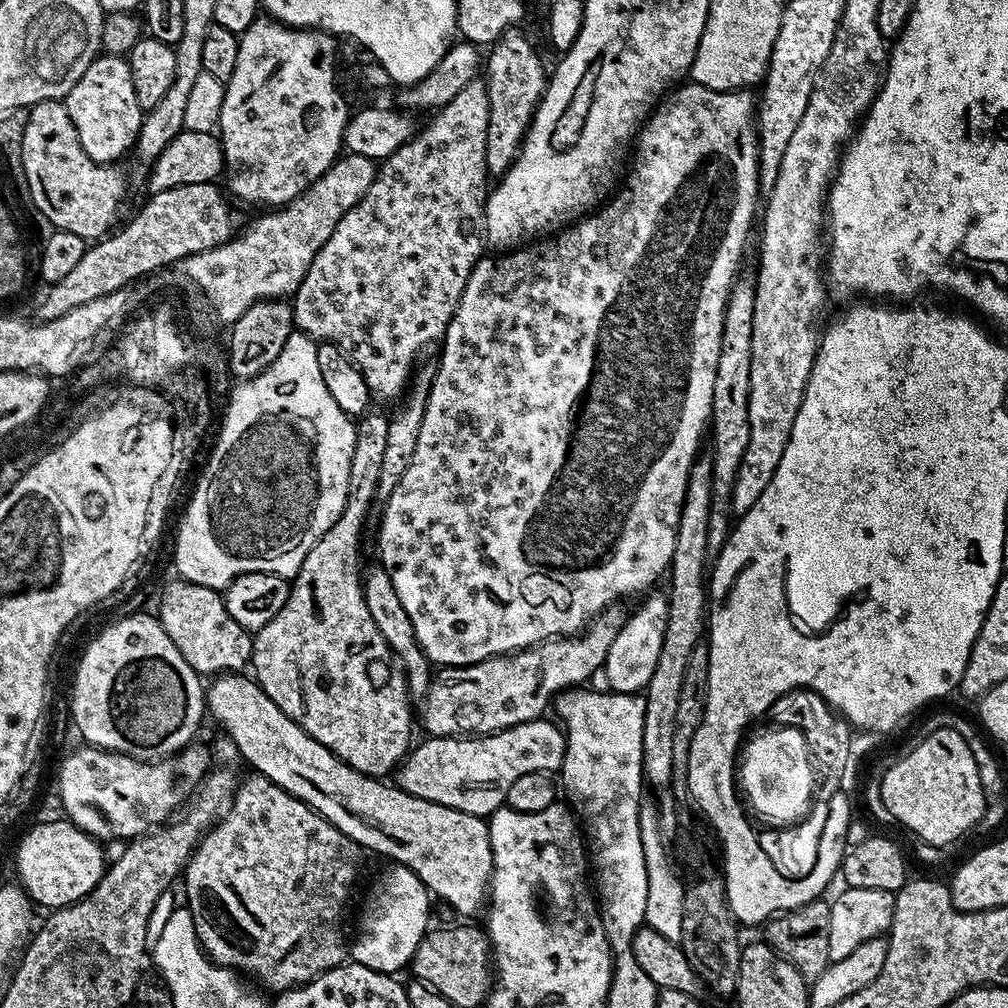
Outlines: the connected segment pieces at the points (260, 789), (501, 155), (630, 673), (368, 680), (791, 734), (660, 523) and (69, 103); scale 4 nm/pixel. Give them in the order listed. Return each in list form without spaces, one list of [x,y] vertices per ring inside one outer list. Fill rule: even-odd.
[[[248,774],[236,785],[236,795],[232,798],[232,805],[227,812],[205,832],[200,843],[196,845],[196,851],[184,865],[182,873],[182,884],[184,880],[184,896],[186,906],[190,914],[194,916],[194,926],[200,939],[200,944],[204,947],[205,954],[215,964],[220,964],[223,968],[239,970],[245,977],[253,976],[261,989],[269,988],[272,994],[287,992],[290,988],[299,988],[302,984],[308,984],[315,976],[321,976],[326,970],[336,968],[345,963],[349,955],[350,948],[344,944],[344,928],[340,923],[344,920],[344,903],[348,900],[348,895],[352,892],[352,883],[356,880],[356,871],[360,868],[360,855],[362,849],[359,844],[354,843],[346,834],[342,834],[334,827],[329,820],[322,818],[309,808],[301,800],[296,800],[286,790],[282,790],[270,778],[259,774]]]
[[[520,26],[507,28],[497,40],[492,41],[486,52],[486,83],[490,98],[486,166],[496,178],[503,176],[515,164],[516,157],[520,154],[520,145],[524,142],[528,127],[532,125],[532,115],[536,112],[546,87],[544,64],[522,29]]]
[[[652,596],[636,613],[625,619],[622,630],[618,630],[618,638],[610,646],[610,654],[606,654],[602,676],[608,679],[607,687],[614,692],[640,694],[647,689],[650,678],[654,678],[654,666],[658,666],[658,654],[662,654],[662,638],[666,630],[668,617],[668,597]]]
[[[369,410],[359,417],[354,455],[350,458],[346,506],[338,522],[334,522],[334,526],[330,526],[330,530],[326,530],[326,534],[322,534],[322,538],[310,546],[302,566],[291,581],[282,610],[278,610],[278,614],[274,614],[274,618],[270,618],[270,622],[255,633],[250,661],[251,671],[256,671],[256,683],[295,724],[302,726],[302,730],[322,742],[322,746],[329,748],[354,770],[377,778],[387,777],[387,772],[395,773],[414,744],[414,712],[408,709],[410,693],[408,682],[404,679],[404,667],[386,638],[382,638],[382,630],[374,626],[370,610],[366,610],[362,574],[357,568],[360,562],[360,530],[371,504],[374,504],[378,477],[382,474],[388,421],[387,415],[383,416],[375,410]]]
[[[776,726],[754,737],[748,746],[745,745],[744,751],[740,764],[740,784],[753,808],[776,822],[788,822],[796,817],[799,819],[811,803],[812,784],[816,782],[805,736],[793,728]]]
[[[684,82],[684,83],[681,83],[681,84],[680,84],[680,85],[679,85],[679,87],[677,87],[677,88],[680,88],[680,89],[678,89],[678,90],[677,90],[677,92],[675,92],[675,90],[672,90],[672,91],[669,91],[669,92],[668,92],[668,93],[667,93],[667,95],[665,95],[665,96],[664,96],[664,97],[663,97],[663,99],[661,99],[661,100],[660,100],[660,101],[659,101],[659,103],[657,103],[657,105],[656,105],[656,107],[655,107],[655,109],[654,109],[654,111],[653,111],[653,112],[652,112],[652,113],[651,113],[651,115],[649,115],[649,117],[648,117],[648,119],[647,119],[647,120],[645,120],[645,121],[644,121],[644,123],[643,123],[643,125],[642,125],[642,127],[641,127],[641,128],[640,128],[640,129],[639,129],[639,132],[638,132],[638,135],[637,135],[637,136],[636,136],[636,137],[635,137],[635,140],[634,140],[634,144],[637,144],[637,148],[636,148],[636,153],[634,153],[634,154],[633,154],[633,156],[632,156],[632,165],[630,165],[630,166],[629,166],[629,168],[628,168],[628,177],[626,177],[626,178],[625,178],[625,180],[624,180],[624,177],[623,177],[623,180],[622,180],[622,183],[621,183],[621,184],[620,184],[620,185],[619,185],[619,187],[617,187],[617,188],[616,188],[616,189],[615,189],[615,191],[613,191],[613,192],[612,192],[612,193],[611,193],[611,196],[610,196],[610,199],[609,199],[609,200],[608,200],[608,201],[607,201],[607,203],[605,203],[605,204],[604,204],[604,205],[603,205],[603,206],[600,206],[600,207],[597,207],[597,208],[596,208],[596,209],[595,209],[595,211],[593,211],[593,212],[592,212],[592,213],[591,213],[591,214],[588,214],[588,215],[585,215],[585,216],[584,216],[584,217],[583,217],[583,218],[581,218],[581,219],[579,219],[579,220],[577,220],[577,221],[576,221],[576,223],[574,223],[574,224],[569,224],[569,225],[568,225],[568,227],[567,227],[567,228],[561,228],[561,229],[560,229],[560,231],[559,231],[559,232],[557,232],[557,233],[555,233],[555,236],[554,236],[554,238],[541,238],[541,239],[539,239],[539,240],[537,240],[537,241],[535,241],[535,242],[533,242],[533,243],[531,243],[531,244],[525,244],[525,245],[524,245],[524,247],[523,247],[523,248],[521,248],[521,249],[519,249],[519,250],[508,250],[508,251],[505,251],[505,252],[504,252],[504,253],[503,253],[503,254],[492,254],[492,255],[496,255],[496,256],[488,256],[488,255],[489,255],[489,254],[484,254],[484,255],[481,255],[481,257],[480,257],[480,260],[479,260],[479,261],[478,261],[478,263],[477,263],[477,264],[476,264],[476,265],[475,265],[475,266],[474,266],[474,270],[473,270],[473,271],[472,271],[472,273],[471,273],[471,274],[470,274],[470,278],[469,278],[469,279],[468,279],[468,281],[467,281],[467,282],[466,282],[466,286],[465,286],[465,287],[464,287],[464,289],[463,289],[463,290],[462,290],[462,298],[461,298],[461,299],[460,299],[460,301],[459,301],[459,302],[458,302],[458,306],[457,306],[457,307],[456,307],[456,312],[455,312],[455,314],[454,314],[454,315],[453,315],[453,316],[452,316],[452,321],[450,321],[450,322],[449,322],[449,324],[448,324],[448,328],[447,328],[447,329],[446,329],[446,330],[445,330],[445,332],[444,332],[444,339],[443,339],[443,341],[442,341],[442,347],[444,347],[444,349],[442,349],[442,350],[441,350],[441,352],[440,352],[440,365],[438,365],[438,366],[437,366],[437,365],[435,365],[435,368],[434,368],[434,375],[433,375],[433,378],[432,378],[432,389],[431,389],[431,390],[430,390],[430,394],[429,394],[429,395],[428,395],[428,401],[427,401],[427,402],[426,402],[426,410],[425,410],[425,411],[424,411],[424,417],[423,417],[423,418],[422,418],[422,430],[418,430],[418,446],[414,446],[414,458],[413,458],[413,459],[412,459],[412,461],[411,461],[411,462],[410,462],[410,466],[406,466],[406,474],[402,474],[402,482],[398,482],[398,486],[394,486],[394,490],[393,490],[393,491],[392,491],[392,493],[391,493],[391,494],[390,494],[390,498],[389,498],[389,499],[388,499],[388,500],[386,500],[386,501],[383,501],[383,504],[382,504],[382,508],[384,508],[384,517],[382,517],[382,518],[381,518],[381,520],[380,520],[380,560],[381,560],[381,561],[380,561],[380,560],[379,560],[379,563],[380,563],[380,564],[381,564],[381,565],[382,565],[382,567],[383,567],[383,569],[384,569],[384,571],[385,571],[385,572],[388,572],[388,573],[389,573],[389,574],[390,574],[390,582],[394,582],[394,590],[398,590],[398,599],[400,599],[400,600],[401,600],[401,602],[402,602],[402,606],[403,606],[403,608],[405,608],[405,609],[406,609],[406,614],[410,614],[410,622],[411,622],[411,623],[412,623],[412,625],[413,625],[413,626],[414,626],[414,635],[415,635],[415,636],[416,636],[416,641],[417,641],[417,642],[419,642],[419,643],[420,643],[420,649],[421,649],[421,650],[423,650],[423,652],[424,652],[424,654],[425,654],[425,656],[427,656],[427,657],[428,657],[428,659],[429,659],[429,661],[431,661],[431,663],[432,663],[432,664],[433,664],[433,665],[436,665],[436,666],[447,666],[447,667],[449,667],[449,668],[461,668],[461,667],[462,667],[462,666],[466,666],[466,665],[467,665],[467,664],[477,664],[477,663],[478,663],[478,662],[482,662],[482,661],[483,661],[483,660],[489,660],[489,658],[491,658],[491,656],[503,656],[503,655],[505,655],[505,654],[511,654],[511,653],[513,653],[513,652],[521,652],[521,651],[522,651],[522,649],[523,649],[523,648],[531,648],[531,647],[532,647],[532,645],[534,645],[534,644],[540,644],[540,643],[541,643],[541,642],[543,642],[543,640],[551,640],[551,639],[553,639],[553,638],[559,638],[559,637],[561,637],[561,636],[575,636],[575,635],[577,635],[577,633],[579,633],[579,632],[580,632],[580,631],[581,631],[581,629],[583,629],[583,628],[584,628],[584,627],[585,627],[585,625],[587,625],[587,623],[588,623],[588,621],[589,621],[589,620],[591,620],[591,619],[592,619],[592,617],[594,617],[594,616],[597,616],[597,614],[599,614],[599,612],[602,612],[602,611],[604,611],[604,609],[605,609],[605,608],[607,608],[607,607],[608,607],[608,605],[609,605],[609,604],[611,604],[611,603],[613,603],[613,602],[616,602],[616,601],[619,601],[619,600],[620,600],[620,599],[621,599],[621,598],[620,598],[620,597],[619,597],[619,596],[628,596],[628,595],[630,595],[630,594],[631,594],[631,592],[638,592],[638,591],[640,591],[640,590],[641,590],[641,589],[642,589],[642,588],[648,588],[648,587],[650,587],[650,586],[651,586],[651,584],[652,584],[652,583],[654,583],[654,582],[655,582],[655,580],[656,580],[656,576],[660,576],[660,575],[662,575],[662,574],[663,574],[663,572],[664,572],[664,575],[665,575],[665,573],[667,573],[667,572],[668,572],[668,571],[669,571],[669,568],[670,568],[670,565],[671,565],[671,563],[672,563],[672,555],[673,555],[673,554],[674,554],[674,542],[675,542],[675,541],[676,541],[676,535],[677,535],[677,534],[678,534],[678,522],[679,522],[679,521],[680,521],[680,511],[681,511],[681,510],[682,510],[682,506],[683,506],[683,505],[684,505],[684,494],[685,494],[685,492],[686,492],[686,486],[687,486],[687,485],[688,485],[688,475],[689,475],[689,474],[690,474],[690,470],[691,470],[691,469],[692,469],[692,464],[693,464],[693,463],[694,463],[694,462],[695,462],[695,461],[696,461],[696,457],[697,457],[697,455],[698,455],[698,453],[699,453],[699,452],[700,452],[700,451],[701,451],[701,448],[700,448],[700,439],[702,439],[702,438],[703,438],[703,436],[704,436],[704,439],[705,439],[705,436],[706,436],[706,429],[707,429],[707,428],[708,428],[708,427],[709,427],[709,424],[710,424],[710,417],[711,417],[711,414],[712,414],[712,395],[713,395],[713,394],[714,394],[714,374],[715,374],[715,373],[716,373],[716,367],[717,367],[717,366],[718,366],[718,346],[719,346],[719,345],[720,345],[720,343],[721,343],[721,342],[722,342],[722,318],[723,318],[723,317],[724,317],[724,303],[726,303],[726,301],[728,301],[728,295],[729,295],[729,294],[730,294],[730,290],[731,290],[731,289],[732,289],[732,286],[733,286],[733,283],[734,283],[734,281],[735,281],[735,279],[736,279],[736,277],[737,277],[737,276],[739,276],[739,275],[741,275],[741,272],[742,272],[742,268],[740,268],[740,263],[742,263],[742,262],[743,262],[743,260],[744,260],[744,251],[746,251],[746,250],[747,250],[747,248],[748,248],[748,235],[750,235],[750,234],[751,234],[751,232],[752,232],[752,219],[754,219],[754,218],[755,218],[755,216],[756,216],[756,219],[757,219],[757,216],[758,216],[758,200],[757,200],[757,204],[756,204],[756,196],[757,196],[757,197],[759,197],[759,196],[760,196],[760,195],[761,195],[761,190],[760,190],[760,146],[759,146],[759,143],[758,143],[758,141],[757,141],[757,139],[756,139],[756,125],[755,125],[755,123],[754,123],[754,117],[755,117],[755,114],[756,114],[756,106],[757,106],[757,101],[756,101],[756,100],[755,100],[755,99],[754,99],[754,96],[753,96],[753,93],[752,93],[752,96],[751,96],[751,94],[750,94],[750,93],[751,93],[751,91],[748,91],[748,90],[733,90],[733,91],[731,91],[731,92],[723,92],[723,91],[722,91],[722,90],[714,90],[714,89],[713,89],[713,88],[707,88],[707,87],[706,87],[706,86],[702,86],[702,85],[701,85],[701,84],[694,84],[694,83],[691,83],[691,82]]]
[[[97,55],[96,61],[78,78],[74,90],[66,98],[66,107],[70,118],[74,122],[74,130],[78,130],[78,142],[82,150],[99,164],[112,164],[119,156],[124,156],[133,151],[136,136],[140,133],[142,109],[135,98],[134,85],[131,81],[130,66],[123,55]]]

